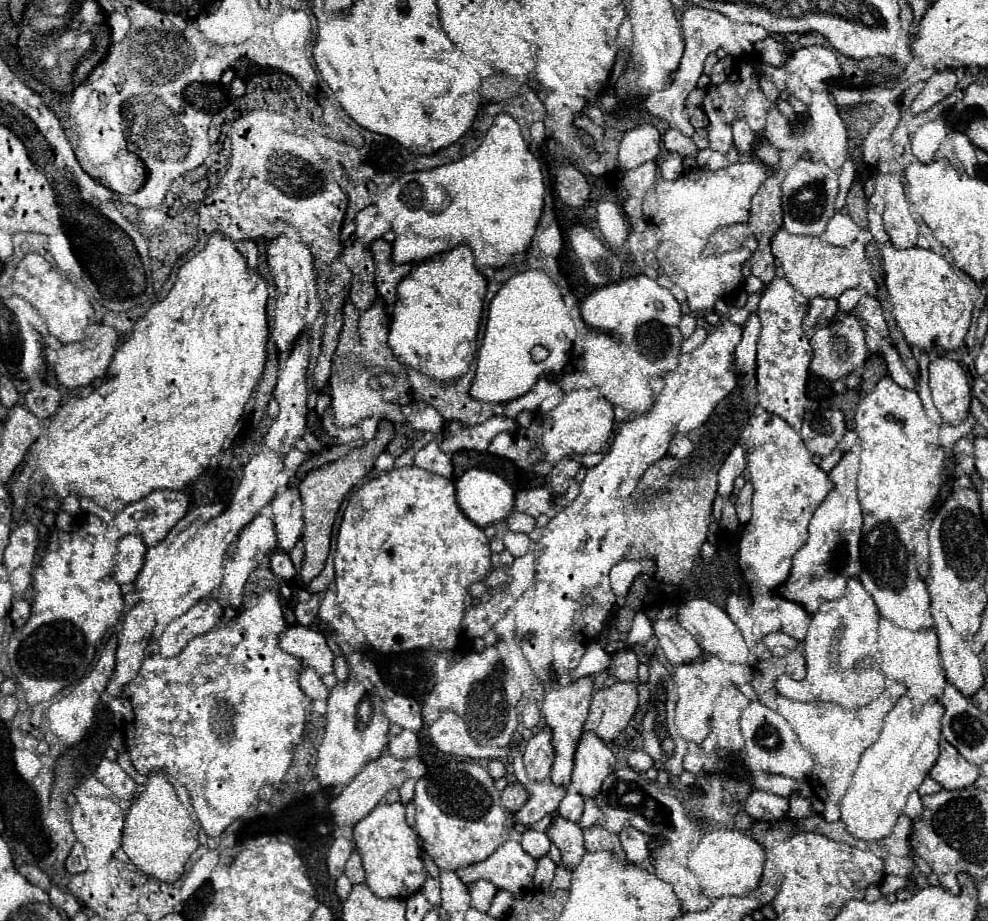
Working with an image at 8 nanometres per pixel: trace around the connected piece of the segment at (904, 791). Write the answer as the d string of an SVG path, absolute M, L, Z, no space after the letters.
M907 695L899 697L893 709L885 715L883 729L877 741L869 745L861 755L859 769L855 771L841 803L843 823L855 837L875 841L891 833L907 797L921 785L941 753L943 715L945 705L941 705L939 699L927 701L919 711L915 711Z

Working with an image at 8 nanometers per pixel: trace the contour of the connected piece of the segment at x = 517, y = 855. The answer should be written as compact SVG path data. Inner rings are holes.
M509 839L485 861L463 867L457 871L457 875L461 877L461 881L465 881L465 885L487 879L499 889L519 893L521 889L533 885L533 871L535 859L527 855L517 841Z

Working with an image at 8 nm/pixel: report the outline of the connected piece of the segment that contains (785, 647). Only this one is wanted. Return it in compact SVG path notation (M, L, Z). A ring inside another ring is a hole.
M769 633L763 637L763 645L773 653L773 655L787 655L795 645L797 641L793 643L793 637L789 637L787 633Z

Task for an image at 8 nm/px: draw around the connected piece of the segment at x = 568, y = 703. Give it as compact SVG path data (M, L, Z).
M581 677L565 687L555 687L553 691L549 691L541 703L541 713L545 717L545 723L553 729L553 739L555 739L555 749L557 749L557 757L555 757L555 765L553 765L553 781L555 783L569 783L569 775L571 775L571 767L573 767L573 749L577 745L577 741L581 739L583 733L583 723L589 715L589 701L593 699L593 691L595 691L595 679L593 677Z

